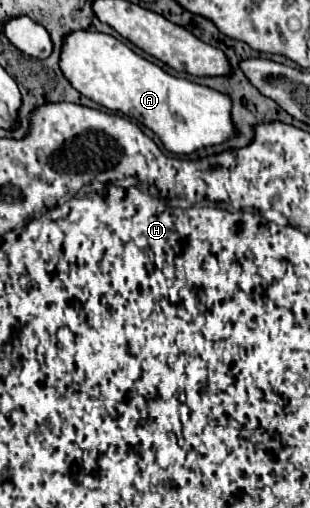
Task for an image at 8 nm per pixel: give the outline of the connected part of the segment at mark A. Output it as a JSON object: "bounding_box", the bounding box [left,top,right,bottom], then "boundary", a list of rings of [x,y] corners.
{"bounding_box":[59,30,233,154],"boundary":[[[87,30],[69,32],[63,38],[59,68],[77,92],[81,92],[83,96],[91,98],[93,102],[97,102],[97,104],[101,104],[109,110],[121,112],[127,118],[133,118],[133,120],[145,124],[149,130],[153,130],[163,140],[163,144],[169,152],[191,154],[197,148],[221,144],[233,134],[231,100],[225,94],[221,94],[217,90],[211,90],[207,86],[189,82],[185,78],[175,78],[175,76],[167,74],[157,64],[153,64],[147,58],[135,54],[127,44],[123,44],[121,40],[117,40],[113,36],[107,36],[107,34],[101,34],[101,32],[87,32]]]}

